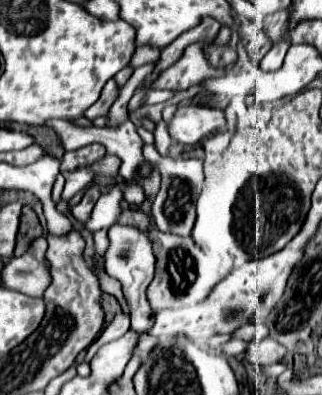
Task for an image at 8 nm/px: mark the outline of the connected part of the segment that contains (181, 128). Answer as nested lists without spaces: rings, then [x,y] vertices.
[[[180,106],[168,122],[168,132],[174,142],[194,146],[212,132],[224,130],[226,118],[222,110],[206,106]]]

